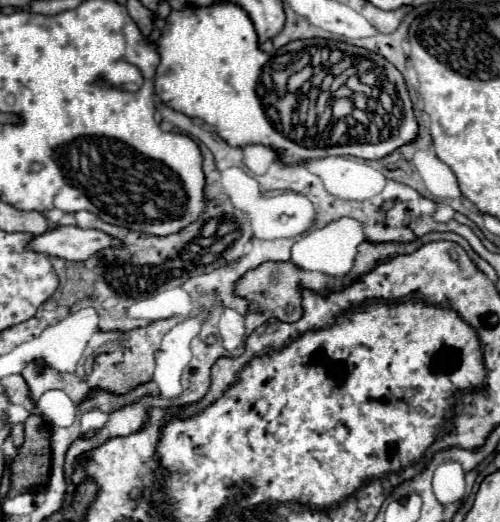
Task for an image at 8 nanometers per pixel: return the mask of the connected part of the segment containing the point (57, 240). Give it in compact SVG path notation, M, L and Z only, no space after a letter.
M56 227L48 229L44 235L36 235L28 243L28 249L44 255L62 257L66 261L86 261L90 255L110 245L120 245L120 241L94 229Z

